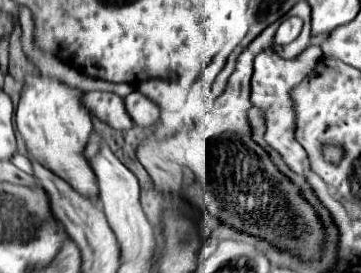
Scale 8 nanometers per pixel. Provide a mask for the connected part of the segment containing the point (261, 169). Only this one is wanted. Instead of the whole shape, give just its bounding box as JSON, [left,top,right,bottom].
[205,22,321,256]

